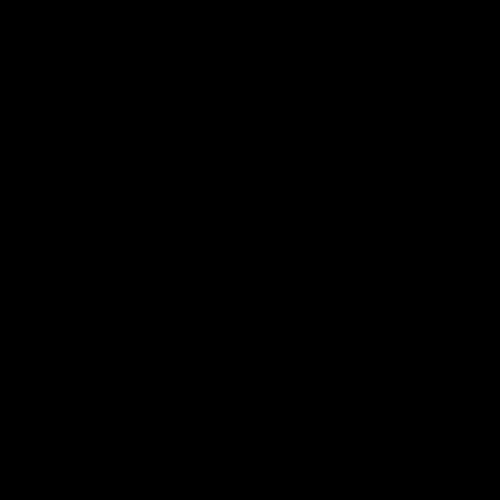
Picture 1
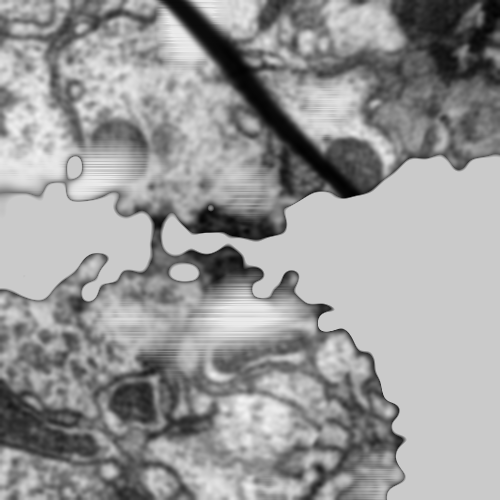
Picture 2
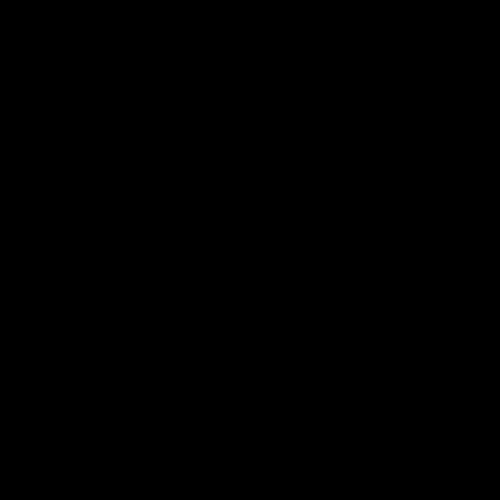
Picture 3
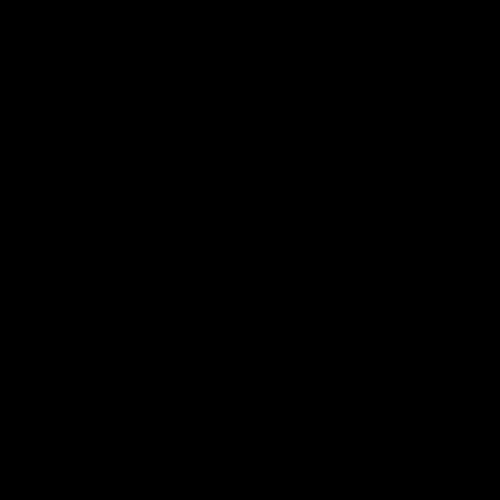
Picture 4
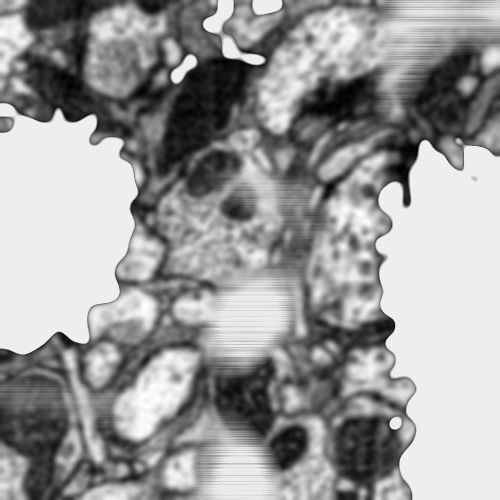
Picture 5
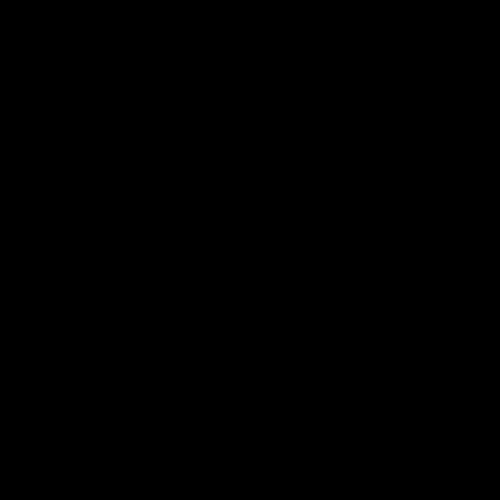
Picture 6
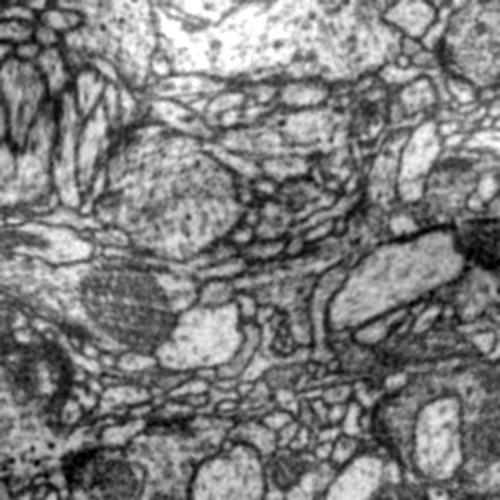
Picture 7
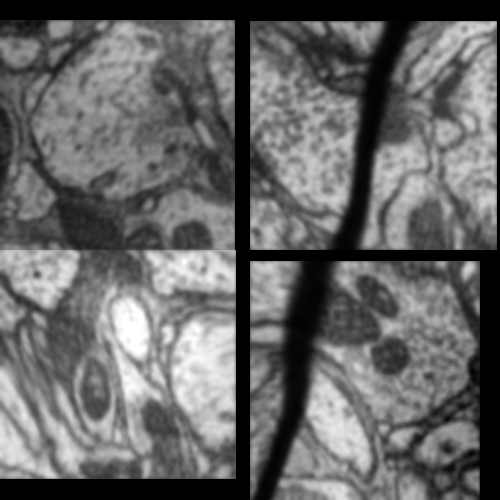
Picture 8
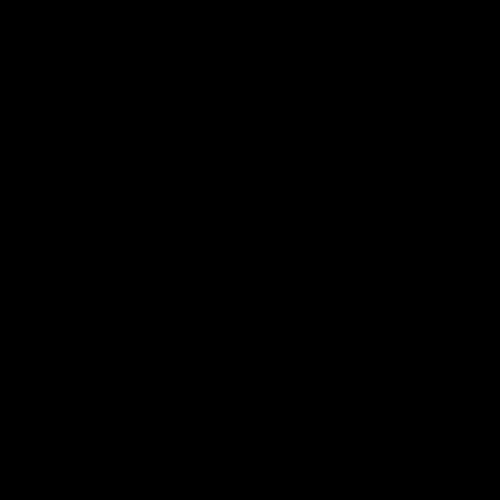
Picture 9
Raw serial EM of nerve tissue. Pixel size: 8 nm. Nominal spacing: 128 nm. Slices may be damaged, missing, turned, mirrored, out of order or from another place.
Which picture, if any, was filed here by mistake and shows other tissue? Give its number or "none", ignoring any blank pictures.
7

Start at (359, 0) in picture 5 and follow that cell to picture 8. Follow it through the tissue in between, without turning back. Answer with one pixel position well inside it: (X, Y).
(34, 91)

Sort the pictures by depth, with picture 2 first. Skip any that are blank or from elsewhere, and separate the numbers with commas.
2, 8, 5

